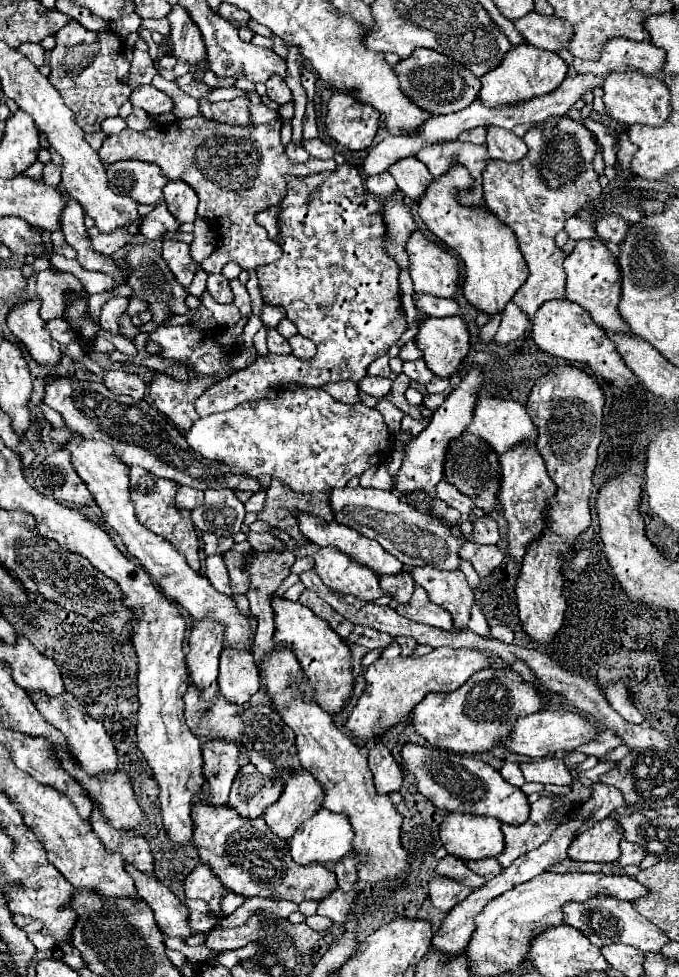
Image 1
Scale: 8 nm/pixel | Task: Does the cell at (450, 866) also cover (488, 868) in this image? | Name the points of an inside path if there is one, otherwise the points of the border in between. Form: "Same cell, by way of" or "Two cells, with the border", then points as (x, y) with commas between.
Two cells, with the border (463, 860), (463, 864), (471, 872), (484, 877), (487, 882)

